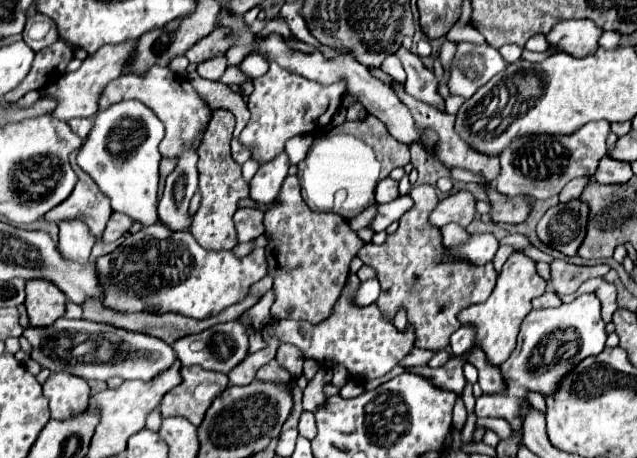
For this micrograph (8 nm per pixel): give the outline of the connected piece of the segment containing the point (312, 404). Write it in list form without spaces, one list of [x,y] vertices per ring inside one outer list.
[[[321,367],[317,371],[317,375],[309,381],[309,385],[303,391],[303,409],[309,413],[315,413],[319,407],[325,405],[327,395],[323,393],[323,387],[331,383],[331,371],[325,371],[325,367]]]

